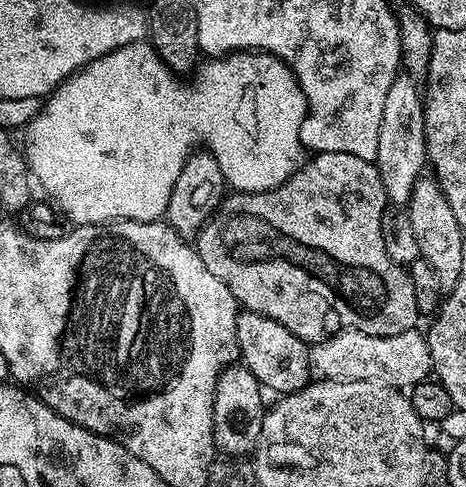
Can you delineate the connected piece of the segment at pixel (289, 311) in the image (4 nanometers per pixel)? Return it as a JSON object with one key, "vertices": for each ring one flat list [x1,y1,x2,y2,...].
{"vertices":[[316,152,285,182,278,184,278,188,253,194,229,193,210,221,196,235,194,245,200,254,202,264,210,268,210,272,214,272,214,276,218,276,218,280,226,284,226,288,230,288,234,297,240,294,236,299,237,303,242,298,248,298,248,294,244,294,244,286,248,286,248,266,256,266,256,309,253,312,274,321,280,318,277,323,285,326,290,332,294,332,294,336,304,334,302,341,306,344,315,344,316,334,324,334,328,326,336,326,336,318,340,318,340,322,348,322,348,330,366,332,375,338,398,336,407,330,417,329,416,321,421,321,422,315,415,299,414,284,411,282,409,271,405,267,394,264,394,260,390,260,386,252,386,240,382,240,382,216,389,206,388,193,382,184,382,176,375,162,362,160,362,156,350,156,350,152]]}

